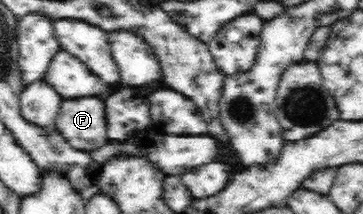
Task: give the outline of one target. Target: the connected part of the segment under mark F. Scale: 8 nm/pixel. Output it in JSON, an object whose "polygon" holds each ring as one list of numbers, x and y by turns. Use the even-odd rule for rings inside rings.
{"polygon":[[101,98,63,100,55,126,75,150,95,150,109,142]]}

